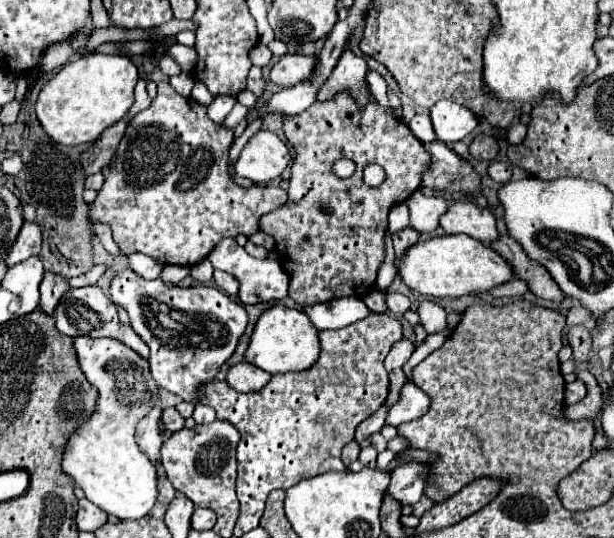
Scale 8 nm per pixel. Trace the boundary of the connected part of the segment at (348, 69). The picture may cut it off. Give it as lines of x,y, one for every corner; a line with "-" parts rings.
345,48
343,56
337,62
337,68
325,80
325,86
321,86
317,102
327,102
341,92
349,92
349,96
357,102
357,108
365,108
371,102
371,92
365,76
367,76
365,58
359,58
349,48

